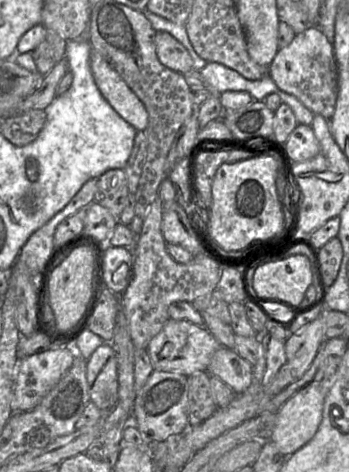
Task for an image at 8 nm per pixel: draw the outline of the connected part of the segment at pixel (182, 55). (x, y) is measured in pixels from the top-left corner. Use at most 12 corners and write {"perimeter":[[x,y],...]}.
{"perimeter":[[168,32],[155,45],[164,66],[182,74],[193,68],[187,49]]}

